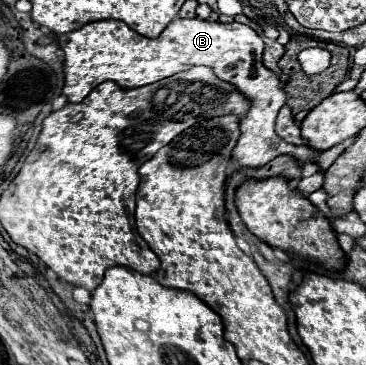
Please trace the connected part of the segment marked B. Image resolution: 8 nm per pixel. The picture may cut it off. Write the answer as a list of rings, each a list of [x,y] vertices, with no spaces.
[[[174,19],[160,37],[148,39],[134,33],[120,21],[92,21],[84,27],[58,37],[64,51],[64,87],[62,93],[70,103],[80,103],[98,83],[114,81],[124,89],[156,83],[164,77],[193,66],[210,67],[222,81],[232,83],[248,101],[250,109],[240,119],[240,137],[232,149],[232,161],[236,169],[258,169],[282,153],[290,153],[302,163],[310,163],[316,151],[300,145],[288,145],[274,133],[274,121],[280,107],[286,103],[276,73],[262,65],[264,41],[248,25],[242,23],[218,23],[202,19]]]

